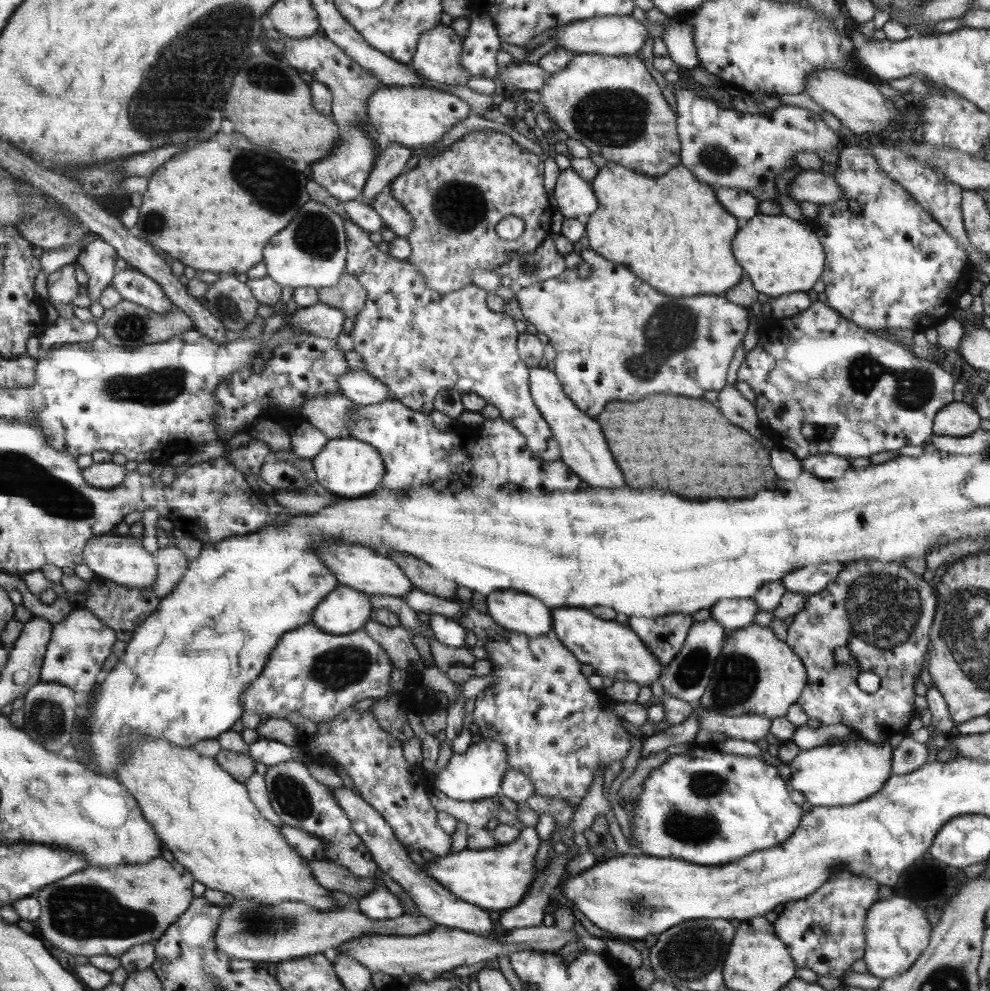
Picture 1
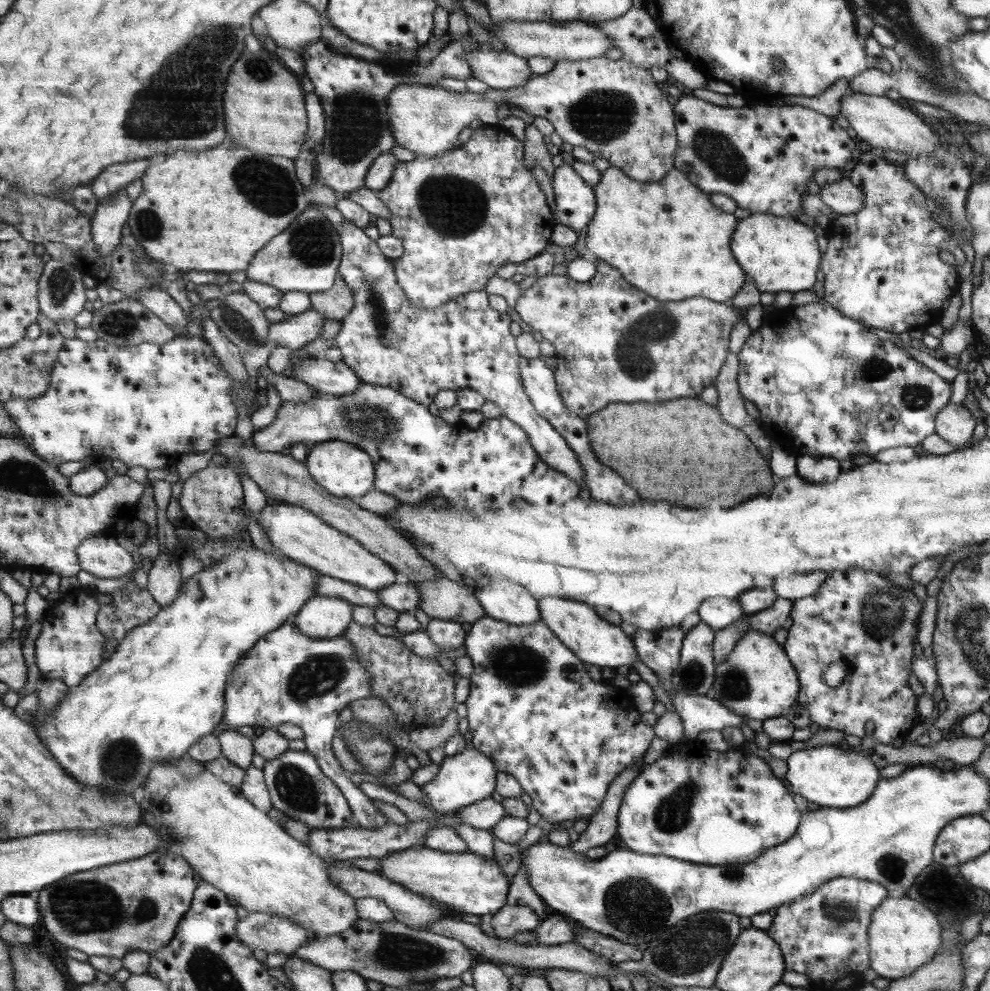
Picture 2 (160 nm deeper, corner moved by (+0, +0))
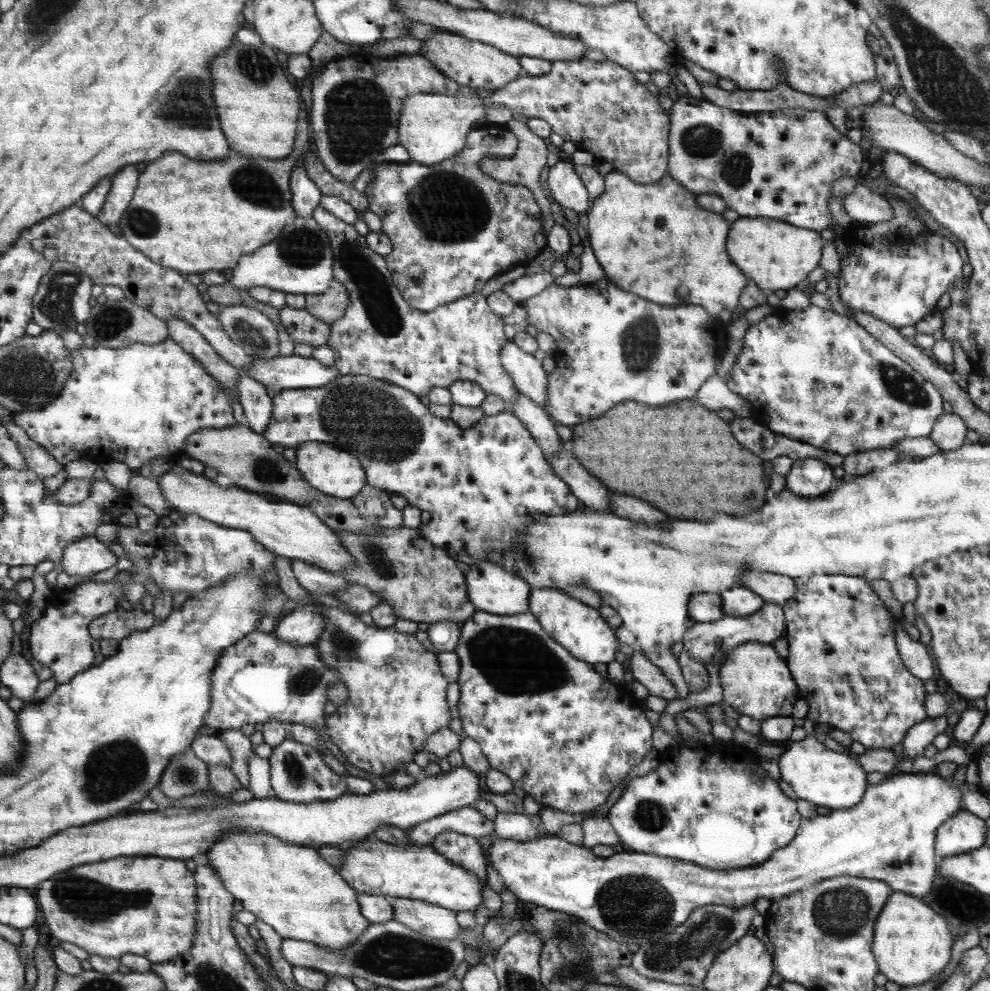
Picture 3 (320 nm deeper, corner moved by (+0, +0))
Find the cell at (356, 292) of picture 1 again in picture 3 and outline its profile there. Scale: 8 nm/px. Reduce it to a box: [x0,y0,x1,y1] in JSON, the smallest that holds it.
[304,279,348,324]

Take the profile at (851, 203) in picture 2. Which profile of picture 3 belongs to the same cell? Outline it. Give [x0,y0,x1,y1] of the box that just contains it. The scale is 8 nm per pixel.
[841,181,892,223]

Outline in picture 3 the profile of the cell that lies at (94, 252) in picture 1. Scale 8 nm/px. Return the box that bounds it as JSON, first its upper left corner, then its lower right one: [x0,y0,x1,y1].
[98,165,139,227]

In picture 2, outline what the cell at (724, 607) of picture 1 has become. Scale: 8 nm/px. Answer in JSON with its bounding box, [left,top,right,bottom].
[696,597,743,631]

